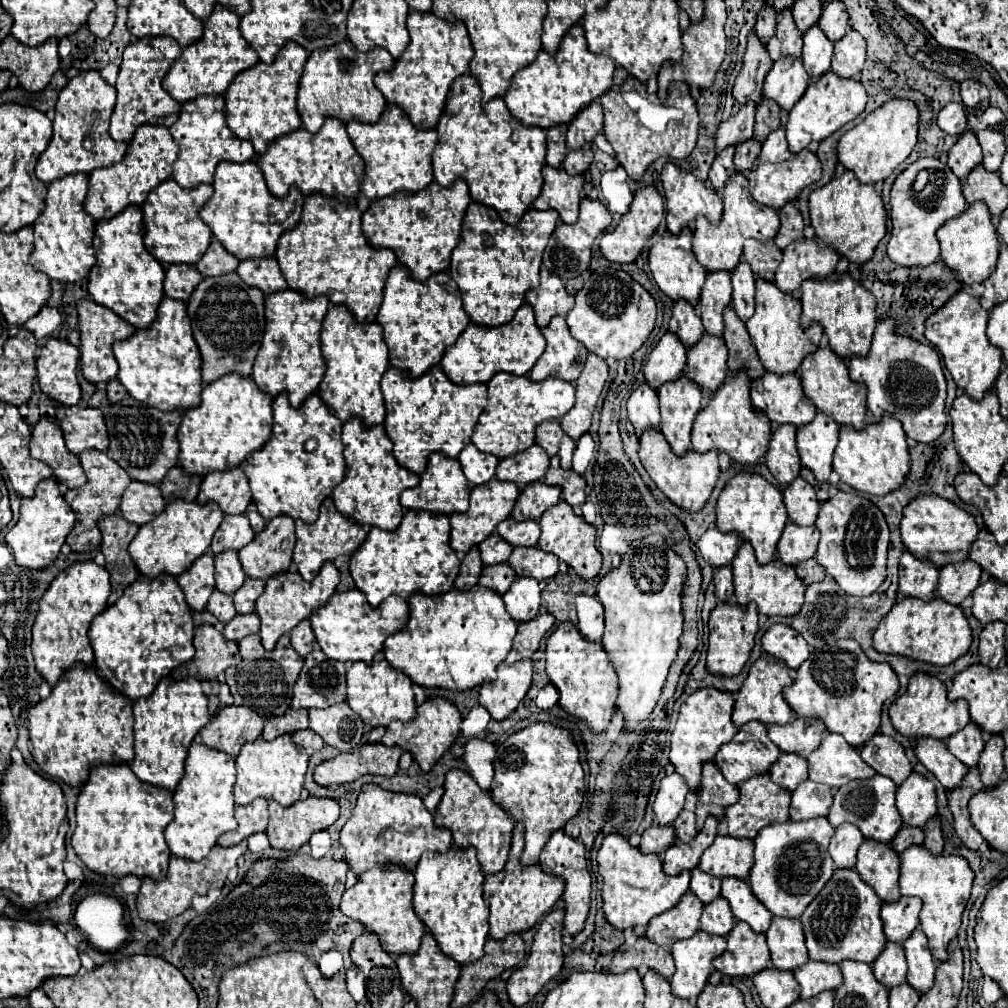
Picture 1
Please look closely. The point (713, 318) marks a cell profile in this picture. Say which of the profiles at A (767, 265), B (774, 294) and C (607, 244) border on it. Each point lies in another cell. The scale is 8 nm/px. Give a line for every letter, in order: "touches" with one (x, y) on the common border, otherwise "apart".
A: apart
B: apart
C: apart

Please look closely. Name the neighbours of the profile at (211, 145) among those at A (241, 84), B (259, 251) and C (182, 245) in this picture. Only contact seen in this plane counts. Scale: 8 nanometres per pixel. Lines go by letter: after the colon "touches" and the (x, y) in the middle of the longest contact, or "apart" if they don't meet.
A: touches (232, 130)
B: touches (228, 161)
C: touches (188, 188)

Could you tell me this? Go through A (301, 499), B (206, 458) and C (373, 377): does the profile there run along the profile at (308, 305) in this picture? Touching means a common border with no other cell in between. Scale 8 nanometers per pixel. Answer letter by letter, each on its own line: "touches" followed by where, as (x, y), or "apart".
A: touches (290, 402)
B: touches (260, 388)
C: touches (321, 349)

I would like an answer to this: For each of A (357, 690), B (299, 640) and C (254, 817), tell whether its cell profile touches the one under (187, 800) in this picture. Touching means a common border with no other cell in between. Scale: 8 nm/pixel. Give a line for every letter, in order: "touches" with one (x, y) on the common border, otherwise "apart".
A: apart
B: apart
C: touches (233, 829)

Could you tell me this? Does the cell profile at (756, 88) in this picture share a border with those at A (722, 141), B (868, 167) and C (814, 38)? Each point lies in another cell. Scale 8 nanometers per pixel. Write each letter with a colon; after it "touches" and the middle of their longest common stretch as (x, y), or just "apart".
A: touches (746, 102)
B: apart
C: apart

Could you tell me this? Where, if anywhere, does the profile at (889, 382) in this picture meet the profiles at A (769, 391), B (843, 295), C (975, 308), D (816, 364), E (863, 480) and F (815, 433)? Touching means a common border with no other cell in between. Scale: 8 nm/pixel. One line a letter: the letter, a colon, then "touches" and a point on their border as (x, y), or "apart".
A: apart
B: touches (869, 345)
C: touches (939, 355)
D: touches (859, 382)
E: touches (895, 420)
F: apart

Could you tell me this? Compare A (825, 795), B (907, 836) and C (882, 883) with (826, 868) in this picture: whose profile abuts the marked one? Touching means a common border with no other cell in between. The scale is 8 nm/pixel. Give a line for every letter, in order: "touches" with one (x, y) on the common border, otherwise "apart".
A: touches (807, 819)
B: apart
C: apart

